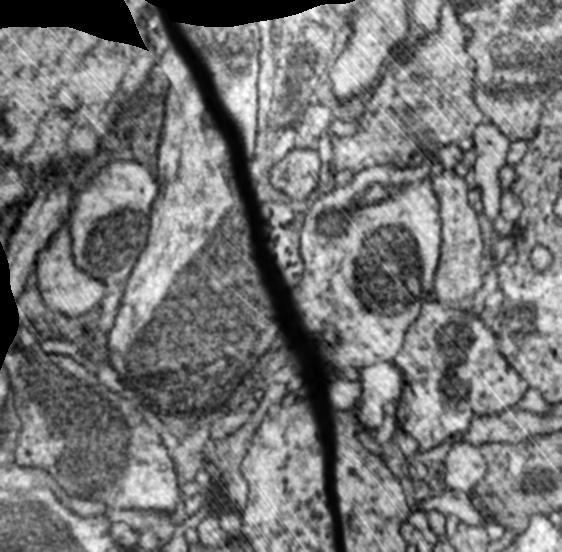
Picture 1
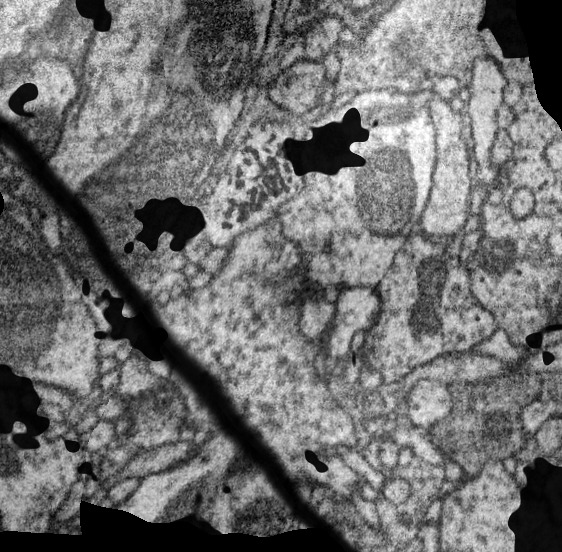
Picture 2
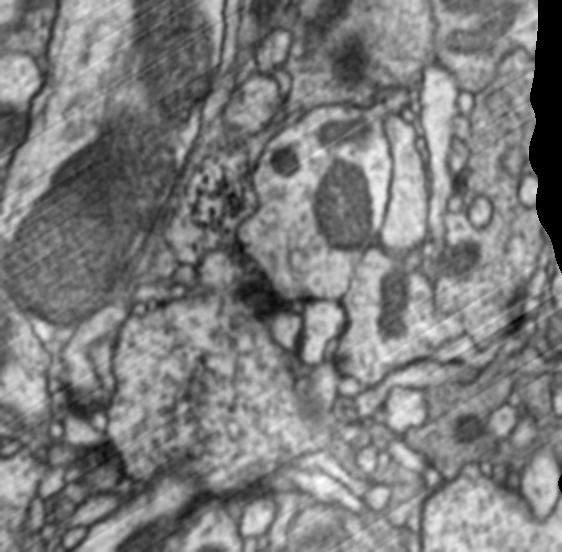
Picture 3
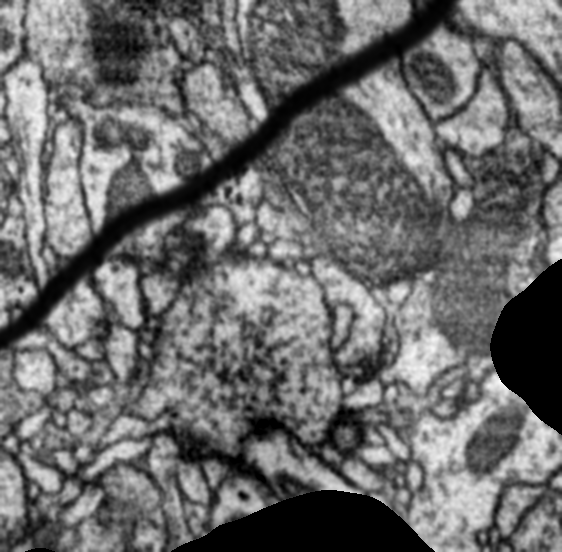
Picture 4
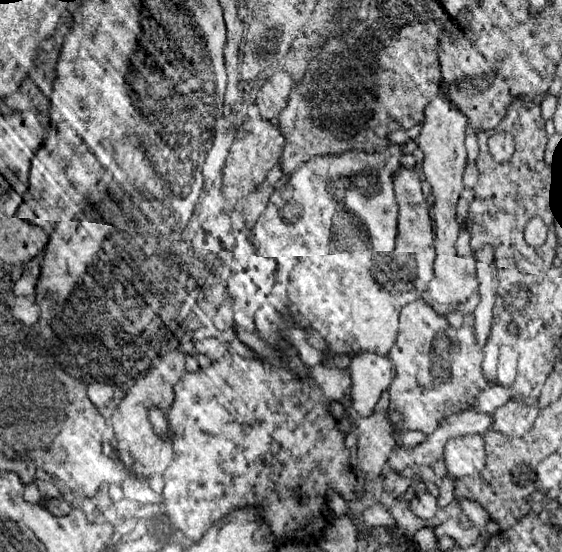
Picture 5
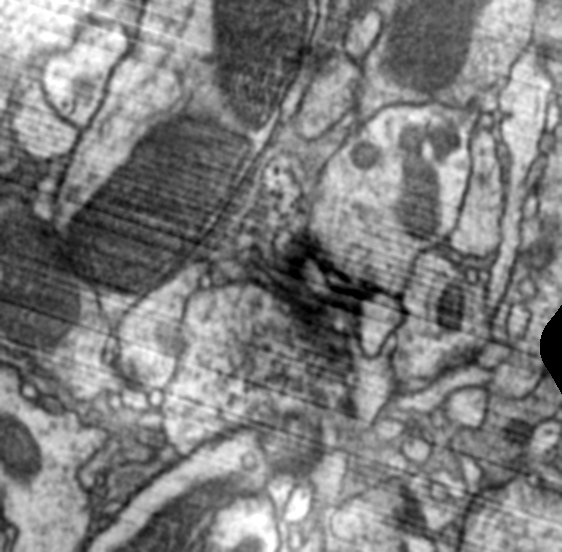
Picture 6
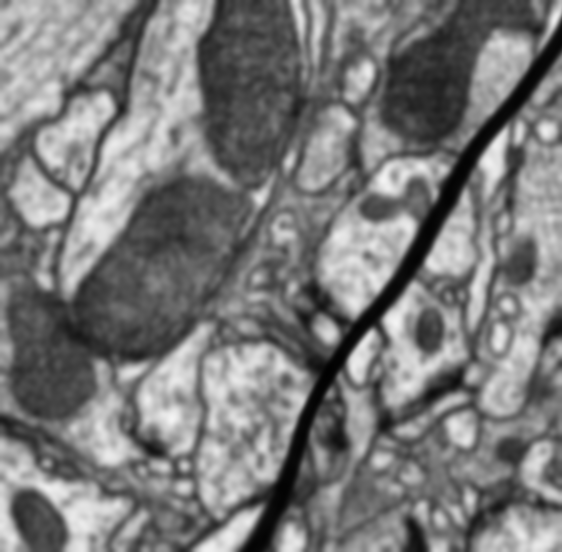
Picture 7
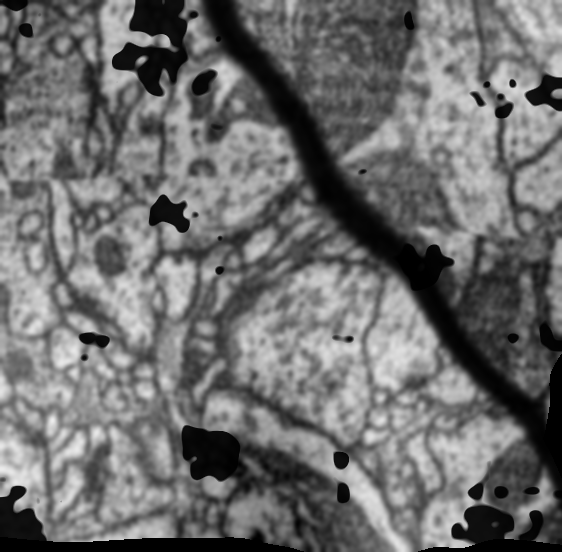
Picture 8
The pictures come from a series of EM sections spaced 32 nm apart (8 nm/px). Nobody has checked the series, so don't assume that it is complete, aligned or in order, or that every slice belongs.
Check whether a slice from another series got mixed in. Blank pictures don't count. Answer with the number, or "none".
none

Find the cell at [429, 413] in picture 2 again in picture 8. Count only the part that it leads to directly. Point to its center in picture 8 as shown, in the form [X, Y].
[66, 349]

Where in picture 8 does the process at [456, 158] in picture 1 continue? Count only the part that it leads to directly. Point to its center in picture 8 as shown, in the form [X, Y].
[235, 141]

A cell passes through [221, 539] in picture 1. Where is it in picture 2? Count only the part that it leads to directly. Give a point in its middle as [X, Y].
[136, 380]

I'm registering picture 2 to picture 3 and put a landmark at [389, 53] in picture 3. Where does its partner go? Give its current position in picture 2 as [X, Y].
[440, 40]

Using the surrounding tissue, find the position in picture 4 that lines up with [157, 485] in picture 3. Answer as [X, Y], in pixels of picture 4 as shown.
[292, 450]

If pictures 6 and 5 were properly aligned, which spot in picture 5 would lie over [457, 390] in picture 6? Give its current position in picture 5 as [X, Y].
[456, 438]

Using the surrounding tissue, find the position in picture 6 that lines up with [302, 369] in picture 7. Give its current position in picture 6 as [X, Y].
[286, 316]

